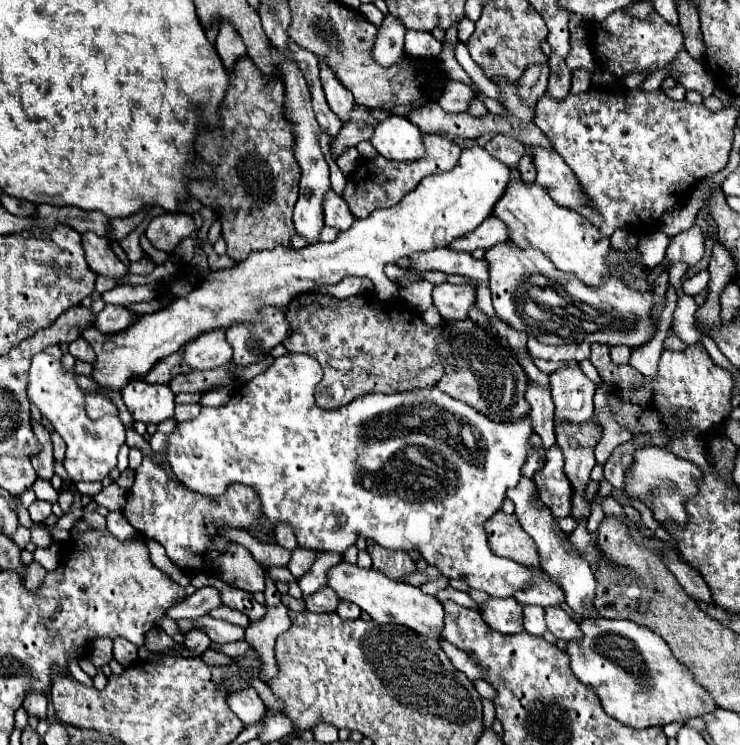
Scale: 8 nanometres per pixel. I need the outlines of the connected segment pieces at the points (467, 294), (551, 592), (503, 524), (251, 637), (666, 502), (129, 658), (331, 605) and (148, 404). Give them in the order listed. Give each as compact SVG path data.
M437 285L433 289L433 305L437 305L445 321L467 319L467 313L475 301L475 289L467 285Z
M533 585L533 589L523 589L521 593L515 593L515 599L521 605L541 605L541 607L559 607L565 601L563 589L559 585Z
M499 511L485 525L489 533L489 547L497 557L507 557L523 567L539 567L541 559L533 539L521 529L515 515Z
M281 603L277 607L267 607L267 615L261 621L253 621L245 629L245 641L253 645L255 653L261 661L261 675L263 683L271 681L277 675L277 661L275 661L275 641L279 633L291 627L291 619L287 615L287 607Z
M647 445L637 451L633 451L633 463L631 463L631 479L625 479L625 493L629 499L641 501L653 511L653 517L657 523L667 525L675 523L679 527L685 527L687 523L687 511L685 503L697 495L697 483L701 481L701 469L677 455L673 455L667 447Z
M119 637L119 639L113 641L113 657L115 657L115 661L119 661L123 667L129 667L131 663L135 663L135 661L139 659L137 651L139 651L139 647L133 645L131 641L123 639L123 637Z
M329 587L317 589L313 595L303 597L303 601L305 601L305 609L311 613L331 613L337 609L337 603L339 603L337 595Z
M135 379L123 389L123 401L135 421L161 423L173 417L175 395L167 385L151 385Z

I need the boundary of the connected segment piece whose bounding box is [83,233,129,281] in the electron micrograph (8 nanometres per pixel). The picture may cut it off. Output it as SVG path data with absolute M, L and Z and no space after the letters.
M83 233L83 249L87 265L93 273L115 281L121 281L129 275L129 269L115 257L107 239L97 237L95 233Z

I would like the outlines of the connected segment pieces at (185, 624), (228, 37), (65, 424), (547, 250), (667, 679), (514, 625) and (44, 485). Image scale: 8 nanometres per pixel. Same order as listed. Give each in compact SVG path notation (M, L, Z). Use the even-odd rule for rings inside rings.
M205 615L197 621L179 621L181 633L189 633L191 627L205 629L205 633L215 643L231 643L231 641L243 639L243 629L239 625L233 625L233 623L227 623L227 621L221 621L221 619L213 619L211 615Z
M221 25L219 27L219 35L215 39L215 47L217 47L217 51L219 51L221 59L223 59L223 65L225 65L225 69L229 73L233 71L235 63L245 57L245 45L243 45L241 37L237 37L233 33L231 25Z
M37 353L31 363L29 371L29 401L35 403L45 415L53 429L63 437L67 443L67 461L65 461L65 471L69 479L75 481L103 481L111 469L117 465L117 453L119 447L125 443L125 427L119 421L119 417L101 417L97 421L89 421L85 417L85 403L83 403L83 391L75 383L75 373L63 371L61 361L47 355L47 353ZM117 437L121 437L121 445L117 445Z
M511 167L511 177L505 187L505 193L493 207L493 215L501 219L509 231L509 239L521 247L535 247L541 249L557 269L565 273L577 275L581 281L587 281L587 285L599 285L603 277L611 275L605 265L605 255L609 253L609 239L599 233L597 227L593 227L585 217L579 213L559 207L549 193L545 193L545 187L535 183L525 183L519 175L517 167Z
M593 617L593 619L583 619L579 623L583 637L581 639L571 639L567 641L565 653L569 655L571 661L571 671L573 675L587 687L593 687L595 695L601 701L601 707L605 713L623 725L629 725L633 729L647 729L653 725L667 725L667 723L685 723L691 717L699 717L703 713L709 713L717 709L715 701L701 689L685 669L681 669L679 661L673 661L673 655L669 653L669 645L661 641L653 631L647 627L627 621L627 619L603 619L603 617Z
M489 599L481 615L485 623L499 631L499 633L521 633L523 631L523 621L521 621L521 605L515 599Z
M37 479L31 487L37 495L37 499L43 499L43 501L49 501L49 503L57 503L57 491L51 487L49 481L45 479Z

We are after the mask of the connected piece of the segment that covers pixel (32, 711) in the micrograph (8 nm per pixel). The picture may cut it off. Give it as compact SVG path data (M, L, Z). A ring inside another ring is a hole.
M27 693L23 709L29 715L35 715L37 719L45 719L47 717L47 697L43 693Z

